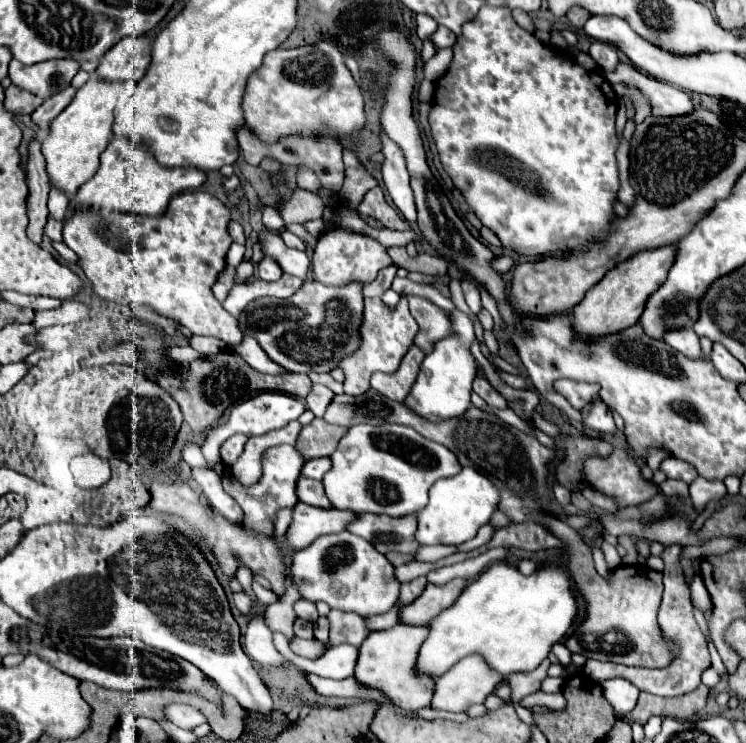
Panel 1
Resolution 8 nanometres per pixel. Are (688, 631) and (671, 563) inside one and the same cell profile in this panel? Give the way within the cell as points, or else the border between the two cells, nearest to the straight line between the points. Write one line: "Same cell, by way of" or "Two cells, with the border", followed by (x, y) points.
Same cell, by way of (680, 597)

